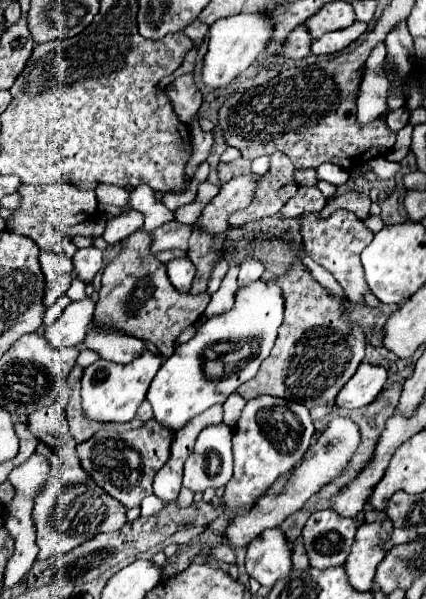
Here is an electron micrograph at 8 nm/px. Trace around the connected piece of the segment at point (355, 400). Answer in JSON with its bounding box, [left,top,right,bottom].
[336,363,386,409]

